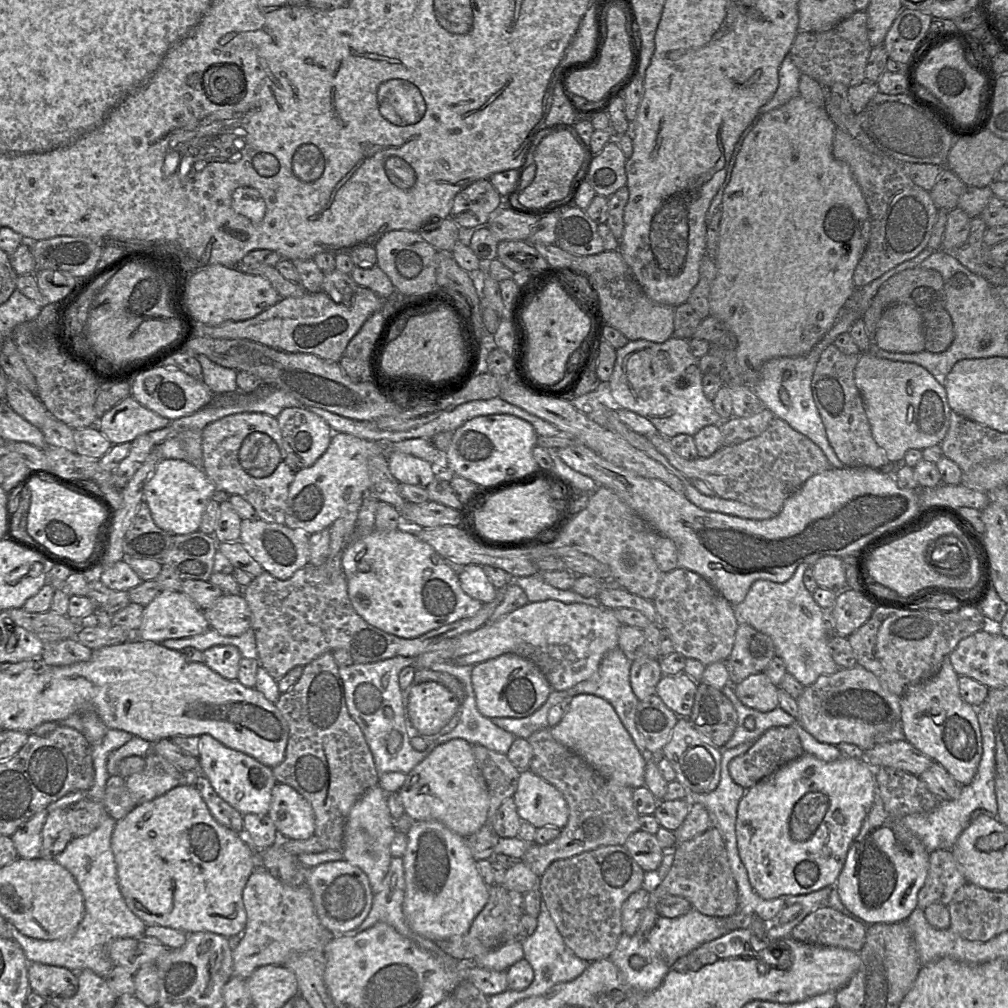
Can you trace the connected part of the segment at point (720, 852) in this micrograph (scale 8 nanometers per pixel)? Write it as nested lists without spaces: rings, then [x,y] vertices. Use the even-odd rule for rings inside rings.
[[[713,826],[694,838],[676,843],[673,849],[673,863],[667,875],[651,883],[648,905],[644,910],[636,935],[646,937],[657,918],[658,902],[668,896],[682,896],[702,914],[714,917],[728,917],[738,912],[737,884],[729,866],[727,851],[719,830]]]

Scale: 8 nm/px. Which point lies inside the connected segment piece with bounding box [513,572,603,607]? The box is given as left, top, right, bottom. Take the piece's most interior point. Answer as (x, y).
(536, 589)

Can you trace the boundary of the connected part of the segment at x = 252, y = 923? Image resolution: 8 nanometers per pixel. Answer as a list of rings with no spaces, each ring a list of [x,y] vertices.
[[[257,866],[243,889],[242,900],[247,919],[244,936],[232,951],[233,976],[247,979],[262,966],[284,965],[294,953],[324,952],[326,945],[335,937],[321,924],[308,883],[294,888],[273,877],[263,866]]]

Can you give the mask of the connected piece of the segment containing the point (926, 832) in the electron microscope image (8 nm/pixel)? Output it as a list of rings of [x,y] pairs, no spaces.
[[[982,704],[976,709],[982,736],[983,753],[972,782],[961,787],[958,798],[940,801],[937,807],[930,812],[915,813],[901,819],[903,825],[921,841],[929,854],[938,849],[951,849],[958,837],[978,814],[984,813],[993,817],[997,816],[995,735],[988,706]]]

